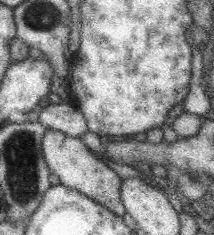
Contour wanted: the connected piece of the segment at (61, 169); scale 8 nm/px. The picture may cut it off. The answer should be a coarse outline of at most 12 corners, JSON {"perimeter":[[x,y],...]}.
{"perimeter":[[48,130],[42,154],[60,183],[119,217],[122,178],[84,142]]}

